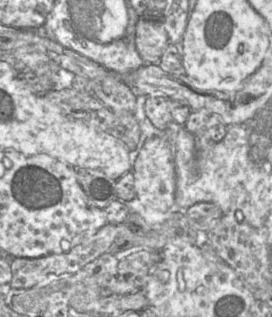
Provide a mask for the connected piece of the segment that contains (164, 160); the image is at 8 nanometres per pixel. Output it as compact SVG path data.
M164 136L147 138L131 172L134 174L136 197L145 207L167 212L175 204L174 156Z

